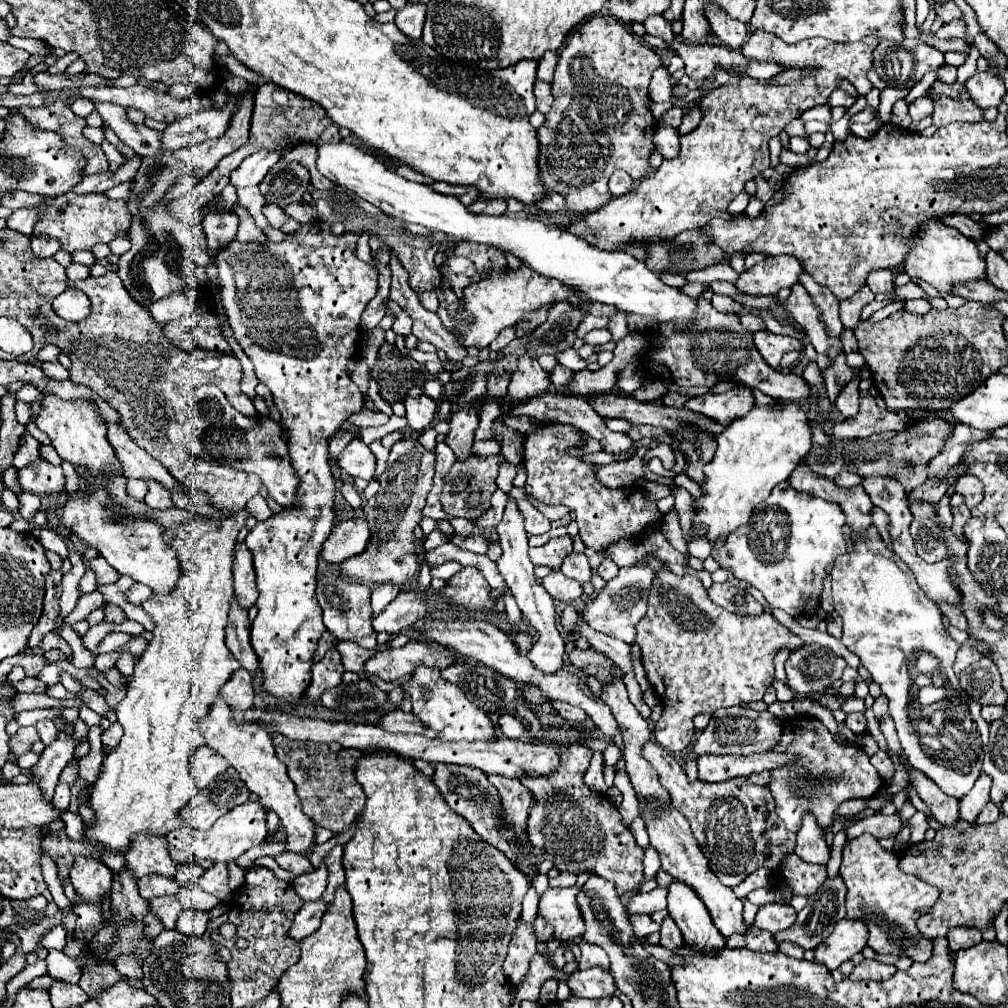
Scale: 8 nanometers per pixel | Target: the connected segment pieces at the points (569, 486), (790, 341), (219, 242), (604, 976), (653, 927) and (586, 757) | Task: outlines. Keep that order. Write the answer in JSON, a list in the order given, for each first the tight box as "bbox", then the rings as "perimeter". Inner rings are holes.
[{"bbox":[523,424,661,552],"perimeter":[[[545,424],[545,426],[541,426],[535,432],[525,436],[525,444],[523,444],[523,468],[527,470],[527,482],[525,482],[527,494],[531,498],[543,502],[543,504],[563,504],[563,506],[569,506],[571,512],[577,518],[581,540],[589,548],[595,548],[599,552],[605,550],[607,544],[611,544],[615,540],[637,538],[639,534],[645,532],[645,528],[649,524],[653,524],[653,526],[659,524],[661,522],[661,514],[659,514],[655,502],[647,500],[639,488],[635,488],[635,486],[615,488],[615,490],[607,488],[607,486],[603,486],[595,478],[595,474],[591,470],[591,464],[581,462],[579,456],[571,456],[569,454],[569,448],[577,446],[577,440],[579,440],[579,434],[577,434],[577,430],[573,426],[555,426],[555,424]]]},{"bbox":[753,330,803,368],"perimeter":[[[761,330],[761,332],[755,332],[753,334],[753,342],[755,342],[755,348],[759,350],[759,354],[763,356],[763,360],[771,366],[771,368],[777,368],[779,366],[779,360],[785,352],[791,352],[791,350],[801,350],[803,344],[797,340],[797,338],[791,338],[791,336],[777,336],[777,334],[771,334],[769,330]]]},{"bbox":[202,212,239,262],"perimeter":[[[209,212],[202,221],[205,236],[207,236],[207,252],[209,258],[214,262],[215,250],[219,250],[223,244],[227,246],[229,242],[235,240],[235,232],[239,226],[239,216],[235,212],[225,212],[225,214],[215,214]]]},{"bbox":[567,966,617,998],"perimeter":[[[599,966],[589,970],[577,970],[567,978],[567,982],[575,996],[585,996],[585,998],[613,996],[617,990],[611,970],[603,970]]]},{"bbox":[629,914,659,938],"perimeter":[[[645,914],[643,916],[629,916],[629,920],[631,920],[631,926],[633,926],[633,932],[641,938],[659,930],[659,924],[653,922],[651,916],[645,916]]]},{"bbox":[521,744,645,896],"perimeter":[[[573,744],[563,748],[563,762],[559,764],[559,770],[555,770],[555,774],[543,776],[543,778],[521,778],[521,782],[531,790],[531,794],[535,794],[535,798],[539,798],[539,802],[535,804],[535,810],[531,810],[531,818],[527,822],[529,826],[529,842],[537,848],[541,848],[545,852],[545,860],[551,860],[553,866],[559,872],[571,872],[571,874],[579,874],[579,872],[589,872],[595,876],[601,876],[605,880],[615,882],[617,894],[623,896],[627,892],[635,892],[641,884],[641,880],[645,878],[643,874],[643,848],[635,842],[633,834],[629,832],[629,828],[623,824],[623,818],[619,814],[619,810],[615,808],[615,804],[599,792],[591,792],[585,784],[583,784],[583,774],[589,766],[591,760],[591,750]]]}]

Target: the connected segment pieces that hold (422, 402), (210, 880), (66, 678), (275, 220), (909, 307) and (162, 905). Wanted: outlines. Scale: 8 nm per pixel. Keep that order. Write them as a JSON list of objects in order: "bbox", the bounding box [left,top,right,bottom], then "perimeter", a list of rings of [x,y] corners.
[{"bbox":[405,394,437,432],"perimeter":[[[421,394],[417,398],[405,398],[405,410],[407,410],[405,418],[409,428],[415,432],[423,432],[435,420],[437,404],[433,398]]]},{"bbox":[199,864,231,902],"perimeter":[[[215,864],[209,870],[205,870],[199,880],[199,886],[205,892],[217,896],[221,902],[225,902],[231,896],[227,886],[227,864]]]},{"bbox":[61,672,87,694],"perimeter":[[[61,672],[61,684],[63,684],[63,686],[65,686],[65,689],[71,694],[77,694],[81,690],[87,689],[80,683],[80,681],[71,678],[67,672]]]},{"bbox":[263,204,291,228],"perimeter":[[[267,204],[267,206],[263,208],[263,214],[267,216],[267,220],[269,220],[269,224],[271,224],[273,228],[281,228],[283,224],[287,224],[287,222],[291,220],[291,216],[287,216],[285,210],[279,208],[279,206],[275,206],[275,204]]]},{"bbox":[904,298,931,314],"perimeter":[[[923,298],[907,300],[904,305],[904,309],[911,313],[926,314],[930,309],[931,305]]]},{"bbox":[149,896,181,930],"perimeter":[[[175,896],[151,898],[149,912],[159,918],[159,922],[163,924],[165,930],[175,930],[175,922],[177,922],[177,916],[181,912],[181,904],[177,902]]]}]

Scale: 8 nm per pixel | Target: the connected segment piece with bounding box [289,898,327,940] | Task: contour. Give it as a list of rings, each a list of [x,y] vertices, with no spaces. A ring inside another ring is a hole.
[[[321,898],[311,900],[311,902],[303,902],[303,906],[301,906],[299,914],[295,916],[295,922],[293,922],[291,930],[289,930],[289,936],[293,940],[299,940],[299,938],[305,938],[307,934],[315,932],[325,910],[327,910],[327,904]]]

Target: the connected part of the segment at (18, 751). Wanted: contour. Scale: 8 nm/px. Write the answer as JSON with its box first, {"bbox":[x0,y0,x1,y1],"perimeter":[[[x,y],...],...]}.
{"bbox":[11,728,39,759],"perimeter":[[[19,728],[17,736],[11,738],[11,751],[15,754],[16,758],[19,759],[25,752],[30,751],[31,746],[37,738],[39,738],[37,730],[35,730],[35,732],[29,732],[29,728]]]}

